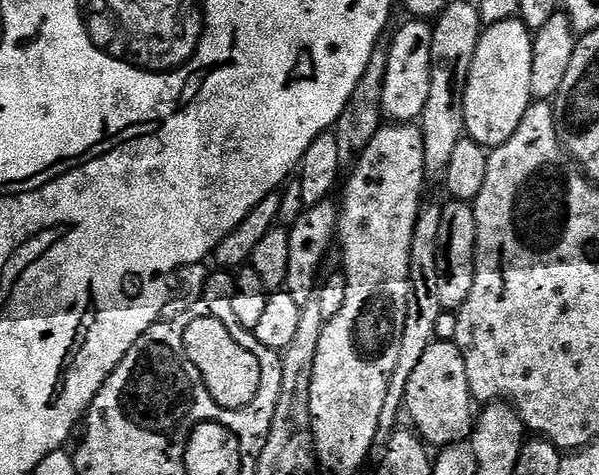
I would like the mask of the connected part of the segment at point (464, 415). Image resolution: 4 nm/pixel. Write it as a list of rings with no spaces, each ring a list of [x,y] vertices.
[[[451,340],[431,341],[413,376],[409,378],[405,410],[411,413],[414,429],[424,442],[435,448],[446,448],[470,439],[477,421],[469,388],[469,372],[465,368],[465,356]]]

